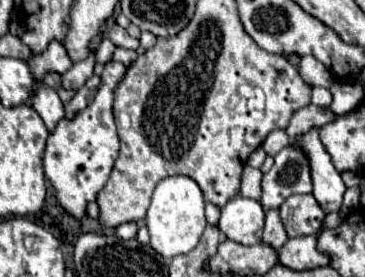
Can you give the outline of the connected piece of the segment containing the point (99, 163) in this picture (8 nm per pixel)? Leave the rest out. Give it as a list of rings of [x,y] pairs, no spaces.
[[[108,62],[102,72],[100,92],[94,96],[92,104],[72,120],[64,116],[46,140],[46,148],[42,156],[44,176],[50,182],[60,206],[76,220],[86,216],[86,206],[96,200],[100,188],[104,188],[104,184],[108,182],[112,164],[120,150],[116,124],[112,116],[112,92],[124,74],[126,74],[124,64]]]

